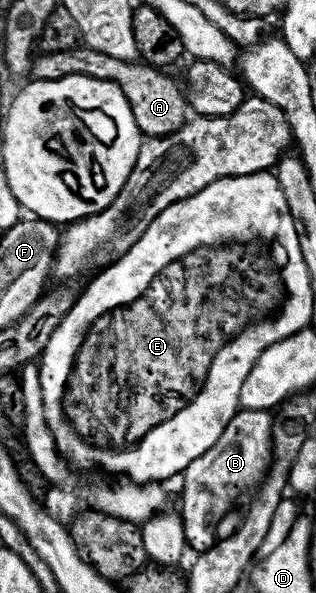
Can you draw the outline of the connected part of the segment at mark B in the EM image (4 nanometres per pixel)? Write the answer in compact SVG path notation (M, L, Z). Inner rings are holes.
M237 409L216 443L184 470L184 491L180 494L178 510L184 523L185 540L193 551L210 549L218 538L212 525L219 523L251 486L256 488L263 483L273 461L272 416L266 410Z

